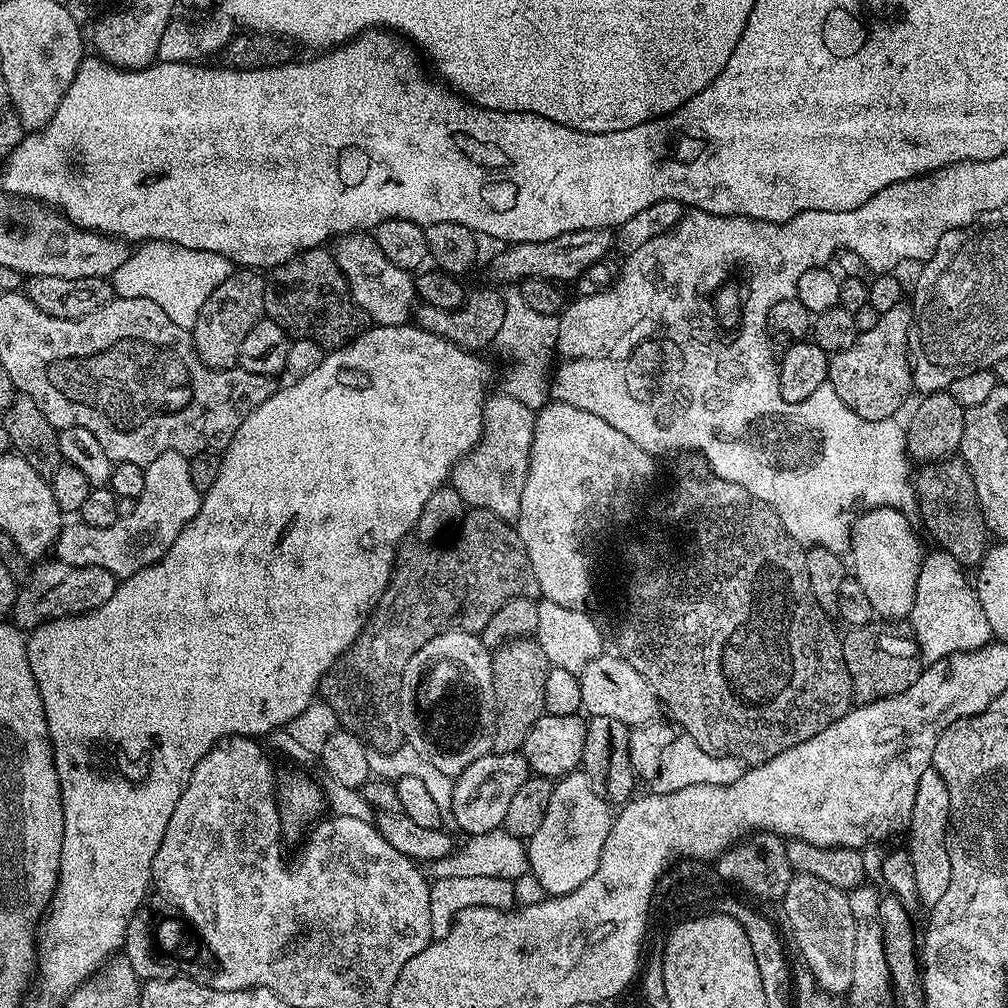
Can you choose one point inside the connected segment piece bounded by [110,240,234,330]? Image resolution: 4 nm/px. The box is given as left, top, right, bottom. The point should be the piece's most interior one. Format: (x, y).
(181, 280)

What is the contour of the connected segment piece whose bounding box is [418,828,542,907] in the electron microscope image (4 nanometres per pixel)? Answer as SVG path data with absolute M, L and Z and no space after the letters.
M503 828L474 835L466 840L466 844L460 849L453 850L446 858L426 859L418 864L419 874L429 882L434 883L444 878L463 877L493 877L504 878L513 881L515 905L524 907L534 905L540 899L540 883L529 872L527 845L525 841L514 838Z

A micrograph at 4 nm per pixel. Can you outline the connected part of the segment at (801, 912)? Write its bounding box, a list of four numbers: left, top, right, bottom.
[782,874,854,998]

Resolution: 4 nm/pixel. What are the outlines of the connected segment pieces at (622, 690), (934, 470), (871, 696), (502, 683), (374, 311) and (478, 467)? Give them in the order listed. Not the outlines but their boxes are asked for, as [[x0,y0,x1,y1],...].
[[579,654,661,726],[914,458,990,566],[842,622,922,704],[492,638,550,752],[335,231,418,326],[450,394,536,522]]

